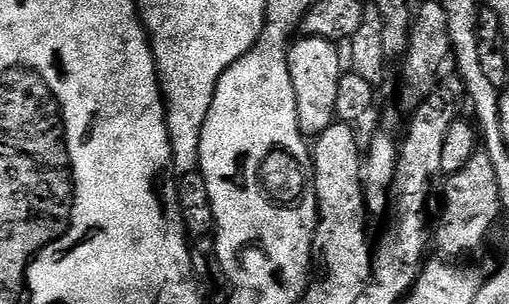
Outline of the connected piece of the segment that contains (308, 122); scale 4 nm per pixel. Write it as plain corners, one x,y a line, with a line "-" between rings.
306,36
300,37
288,49
289,76
293,80
293,92
297,96
299,130
304,136
318,136
336,121
335,105
339,77
345,72
344,67
339,67
339,49
336,43
324,38

